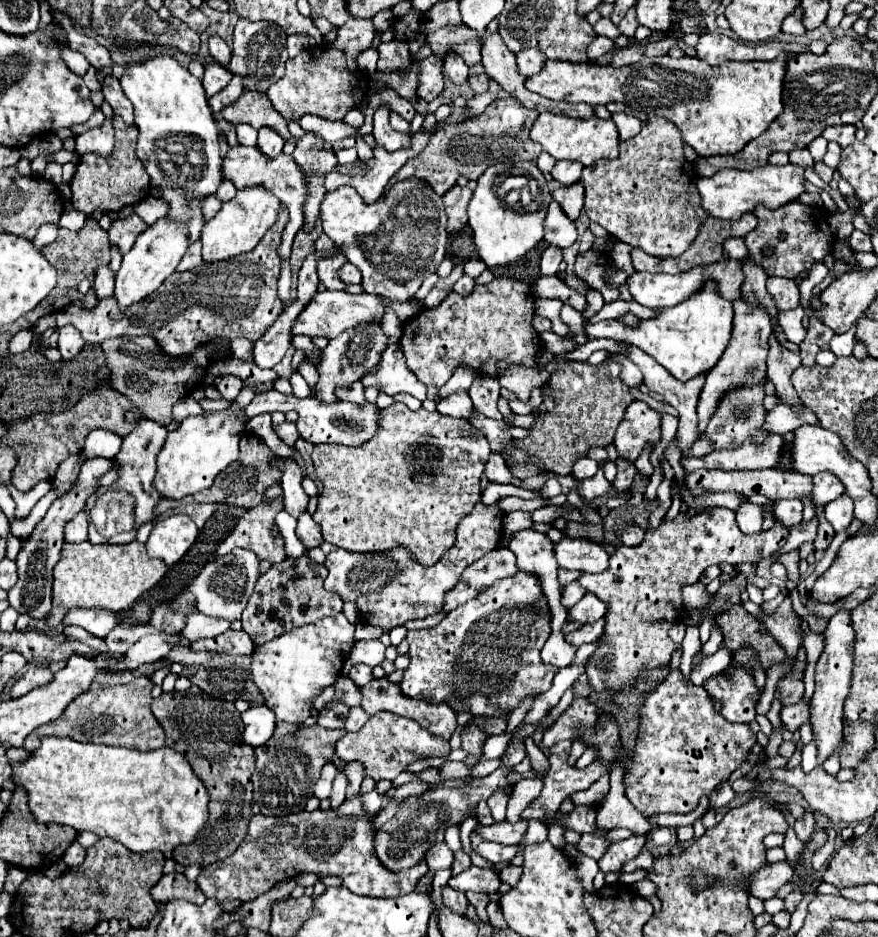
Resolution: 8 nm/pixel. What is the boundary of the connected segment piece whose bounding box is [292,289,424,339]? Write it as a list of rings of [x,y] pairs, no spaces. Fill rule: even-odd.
[[[316,291],[314,297],[310,299],[310,305],[306,305],[306,309],[302,309],[298,321],[294,321],[294,329],[292,329],[292,337],[294,335],[308,335],[308,337],[338,337],[342,331],[354,327],[354,325],[370,325],[370,321],[380,321],[386,313],[386,307],[394,309],[394,313],[398,315],[398,319],[402,323],[406,323],[408,319],[412,319],[414,315],[420,313],[420,309],[424,307],[424,301],[418,299],[410,299],[410,301],[386,301],[380,295],[370,295],[370,293],[360,293],[360,295],[352,295],[346,291]]]

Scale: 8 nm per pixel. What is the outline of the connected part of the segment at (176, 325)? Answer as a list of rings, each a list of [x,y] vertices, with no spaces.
[[[282,207],[280,213],[282,215],[278,215],[278,221],[266,231],[264,239],[256,245],[254,251],[220,263],[202,261],[198,269],[186,273],[174,271],[156,293],[146,297],[146,301],[138,301],[138,305],[130,305],[130,309],[124,311],[118,309],[114,295],[102,299],[88,313],[82,313],[82,309],[76,305],[68,305],[56,313],[58,327],[68,323],[74,325],[78,331],[82,331],[82,337],[90,347],[100,345],[108,337],[150,335],[158,341],[162,351],[174,357],[188,355],[196,345],[218,337],[246,337],[250,341],[260,339],[284,311],[284,305],[276,295],[276,283],[280,277],[280,257],[276,247],[280,245],[282,229],[288,223],[286,207]]]

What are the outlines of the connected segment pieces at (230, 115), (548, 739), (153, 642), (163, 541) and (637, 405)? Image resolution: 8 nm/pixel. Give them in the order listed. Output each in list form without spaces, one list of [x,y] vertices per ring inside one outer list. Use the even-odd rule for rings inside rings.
[[[242,91],[242,95],[232,105],[222,109],[222,117],[234,125],[236,123],[248,123],[254,129],[268,125],[268,127],[276,129],[286,141],[292,137],[288,133],[286,119],[272,107],[272,103],[268,101],[268,97],[264,93]]]
[[[574,699],[572,705],[558,717],[558,721],[544,731],[542,742],[551,748],[561,740],[574,741],[577,739],[578,727],[580,725],[594,727],[596,719],[598,719],[596,707],[590,705],[588,699]]]
[[[154,633],[154,635],[146,635],[140,641],[136,641],[118,663],[112,663],[110,669],[112,671],[122,671],[122,669],[136,669],[142,663],[154,663],[158,659],[162,659],[166,653],[174,651],[178,645],[178,641],[186,641],[186,637],[182,633],[172,633],[170,635],[172,641],[166,641],[164,635]]]
[[[170,515],[154,523],[154,529],[146,541],[146,551],[150,557],[174,565],[192,547],[198,537],[198,527],[188,515]]]
[[[644,401],[630,403],[622,423],[616,429],[614,445],[618,449],[618,455],[628,461],[636,461],[640,449],[648,441],[658,443],[660,427],[662,427],[662,415],[656,409],[652,409]]]

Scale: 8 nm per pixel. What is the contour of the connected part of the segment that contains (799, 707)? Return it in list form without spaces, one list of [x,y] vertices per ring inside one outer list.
[[[800,701],[782,709],[782,721],[790,731],[796,731],[802,723],[810,723],[810,701]]]

